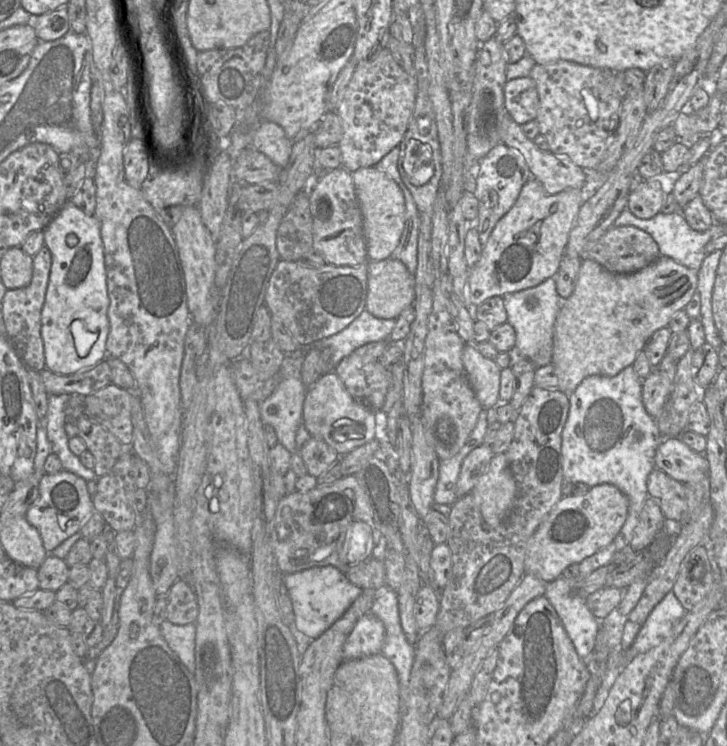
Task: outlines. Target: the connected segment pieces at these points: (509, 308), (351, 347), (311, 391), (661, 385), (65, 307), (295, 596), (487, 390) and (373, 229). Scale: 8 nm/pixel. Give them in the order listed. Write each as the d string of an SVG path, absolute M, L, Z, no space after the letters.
M550 277L537 286L507 293L503 296L507 322L516 333L516 350L534 366L542 367L552 362L554 324L562 303L556 290L556 279Z
M366 309L342 331L313 343L310 347L331 350L332 366L351 355L357 348L378 341L390 340L396 319L374 317Z
M335 372L322 375L307 388L302 423L312 437L323 440L340 456L370 442L377 436L375 412L356 401Z
M657 370L652 372L642 381L642 402L647 413L657 418L670 395L671 383Z
M67 201L43 231L44 245L52 256L50 276L41 311L40 332L44 346L45 367L55 374L67 376L91 369L107 357L109 296L100 223L95 215L87 215Z
M332 565L284 574L284 584L289 592L295 615L294 626L289 628L297 629L312 639L318 638L334 624L363 591L353 584L345 573Z
M466 343L462 362L468 381L484 409L496 407L499 401L501 368L495 360L484 357L474 343Z
M375 167L352 172L355 194L363 218L367 258L381 261L391 257L402 235L405 223L405 200L401 188L387 174Z

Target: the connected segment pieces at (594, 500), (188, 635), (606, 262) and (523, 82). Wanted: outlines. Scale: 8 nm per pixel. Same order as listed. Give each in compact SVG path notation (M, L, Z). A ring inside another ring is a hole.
M612 484L595 485L580 496L562 496L529 539L525 555L525 573L551 582L571 564L609 545L620 532L628 515L629 501Z
M165 620L160 625L160 630L169 647L177 654L187 669L194 673L196 640L195 623L176 625Z
M613 225L596 242L590 244L580 258L594 260L610 272L626 274L642 269L660 256L657 243L647 232L634 226Z
M530 76L507 80L504 85L504 103L517 124L536 119L539 96L535 81Z

